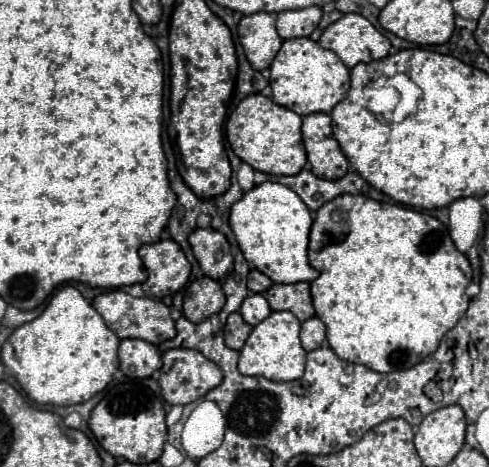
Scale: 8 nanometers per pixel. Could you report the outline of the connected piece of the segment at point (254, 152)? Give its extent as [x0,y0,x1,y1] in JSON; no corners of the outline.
[226,94,306,176]

